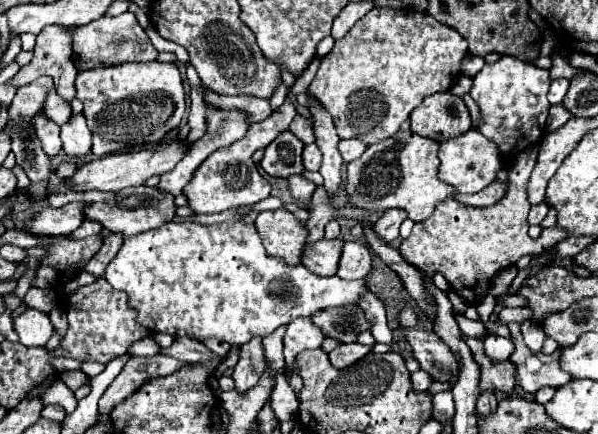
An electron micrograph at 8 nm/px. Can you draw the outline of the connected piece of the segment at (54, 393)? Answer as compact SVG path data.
M56 378L40 398L42 398L44 406L48 406L48 404L60 404L60 406L64 406L66 414L70 414L76 408L74 392L60 378Z

